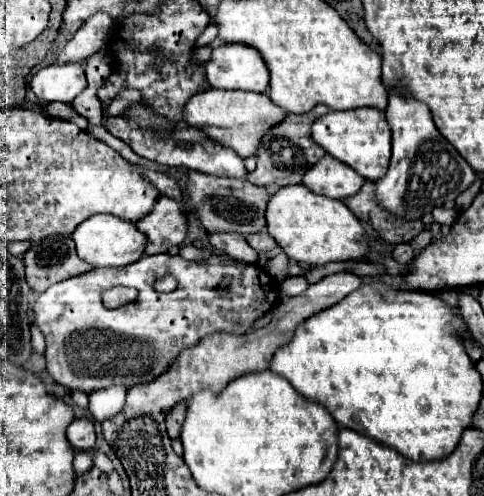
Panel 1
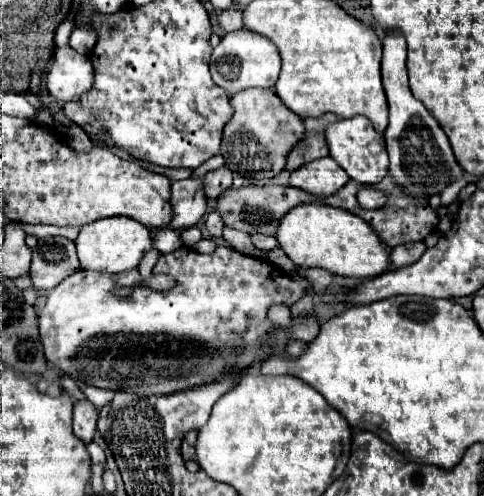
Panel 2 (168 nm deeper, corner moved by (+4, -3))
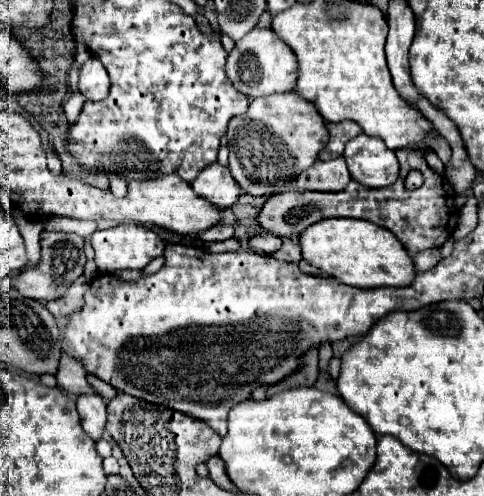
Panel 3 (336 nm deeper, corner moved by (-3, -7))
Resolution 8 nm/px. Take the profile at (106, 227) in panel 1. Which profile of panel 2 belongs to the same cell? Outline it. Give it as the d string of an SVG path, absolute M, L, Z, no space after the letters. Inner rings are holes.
M113 216L95 220L81 228L77 240L77 256L81 268L85 270L99 270L99 272L127 272L137 268L139 260L153 248L151 232L147 226L139 224L137 220L125 216Z

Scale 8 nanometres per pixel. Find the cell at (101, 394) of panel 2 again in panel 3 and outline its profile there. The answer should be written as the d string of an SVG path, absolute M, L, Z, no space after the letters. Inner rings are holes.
M88 376L88 384L106 400L106 402L110 402L114 396L116 396L116 390L112 388L112 386L108 386L106 382L102 382L102 380L96 380L96 376Z

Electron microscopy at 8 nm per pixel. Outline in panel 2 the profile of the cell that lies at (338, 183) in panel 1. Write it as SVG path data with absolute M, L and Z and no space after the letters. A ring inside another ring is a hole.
M319 158L313 160L309 164L303 164L301 168L291 172L289 184L295 188L301 188L313 196L331 196L333 192L337 192L339 188L343 188L347 184L349 176L345 174L345 170L331 158Z

